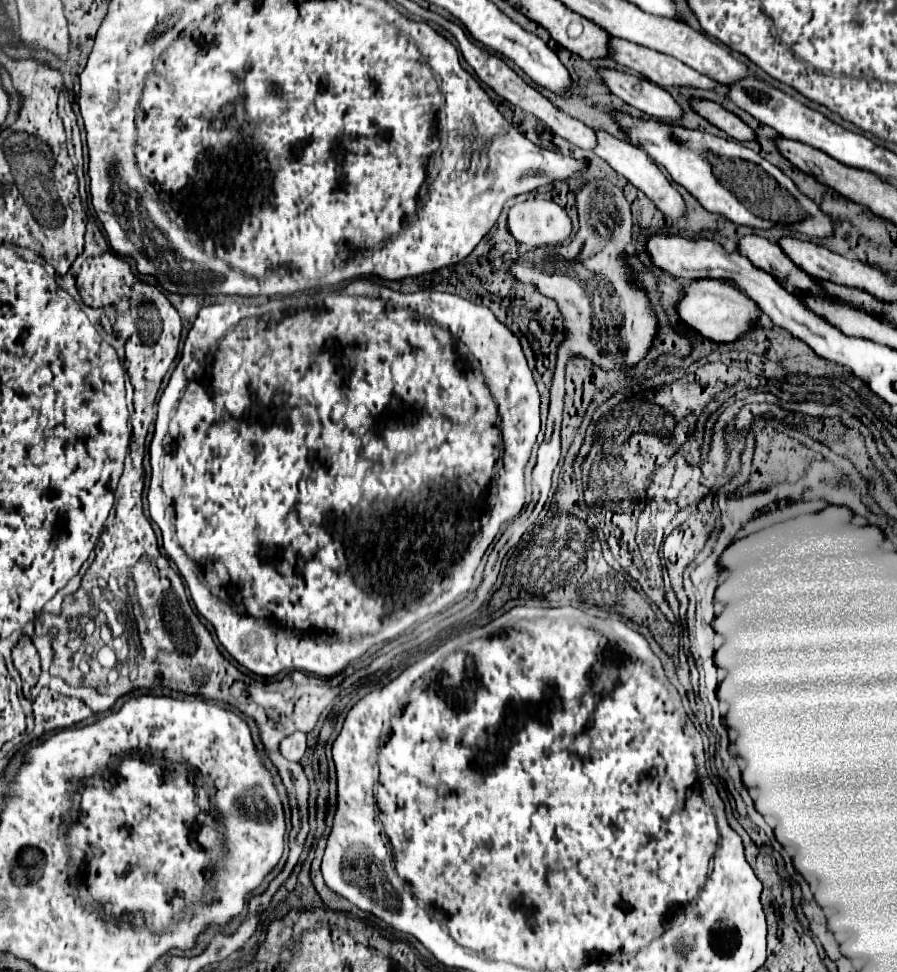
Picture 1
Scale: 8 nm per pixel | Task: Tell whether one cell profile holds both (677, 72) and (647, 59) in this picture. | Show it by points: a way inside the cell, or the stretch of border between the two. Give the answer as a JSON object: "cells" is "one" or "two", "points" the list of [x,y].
{"cells":"one","points":[[665,62]]}

